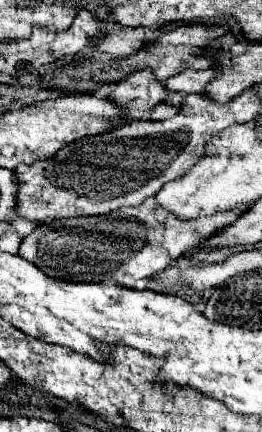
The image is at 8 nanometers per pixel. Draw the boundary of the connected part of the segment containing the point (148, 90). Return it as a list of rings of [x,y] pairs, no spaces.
[[[136,70],[134,74],[126,76],[116,84],[116,88],[110,92],[110,98],[126,108],[128,118],[122,118],[122,124],[128,124],[136,118],[142,118],[150,108],[164,102],[168,96],[168,90],[164,82],[158,82],[154,78],[154,72],[148,70]]]

